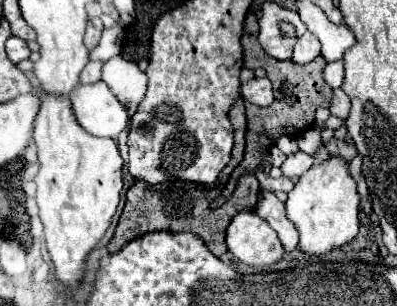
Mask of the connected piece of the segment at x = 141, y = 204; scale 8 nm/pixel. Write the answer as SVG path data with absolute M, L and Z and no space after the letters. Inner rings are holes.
M135 181L127 191L125 209L121 213L115 235L107 245L109 253L117 253L125 243L153 231L153 227L163 227L163 217L167 219L169 215L161 211L161 199L149 191L145 181Z

